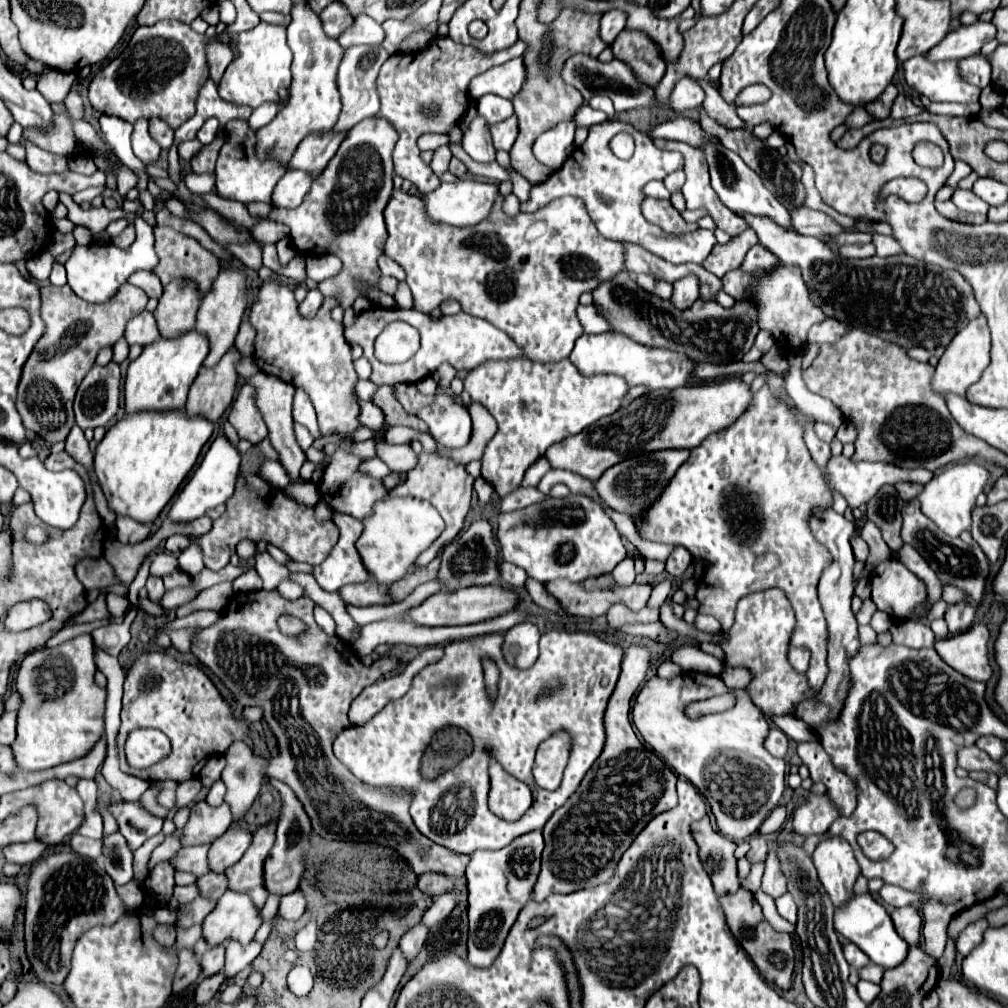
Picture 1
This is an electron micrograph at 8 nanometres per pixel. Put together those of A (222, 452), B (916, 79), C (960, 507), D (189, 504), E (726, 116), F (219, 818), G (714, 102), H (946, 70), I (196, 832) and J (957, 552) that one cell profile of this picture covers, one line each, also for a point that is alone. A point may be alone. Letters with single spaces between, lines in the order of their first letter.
A D
B H
C
E G
F I
J

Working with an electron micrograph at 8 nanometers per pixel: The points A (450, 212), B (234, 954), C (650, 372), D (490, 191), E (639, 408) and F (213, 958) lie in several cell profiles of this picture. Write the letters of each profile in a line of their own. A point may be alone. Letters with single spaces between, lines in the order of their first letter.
A D
B
C
E
F

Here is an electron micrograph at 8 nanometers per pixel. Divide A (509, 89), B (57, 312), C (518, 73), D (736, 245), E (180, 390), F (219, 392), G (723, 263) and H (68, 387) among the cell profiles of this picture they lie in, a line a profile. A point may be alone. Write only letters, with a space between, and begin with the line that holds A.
A C
B H
D G
E
F

